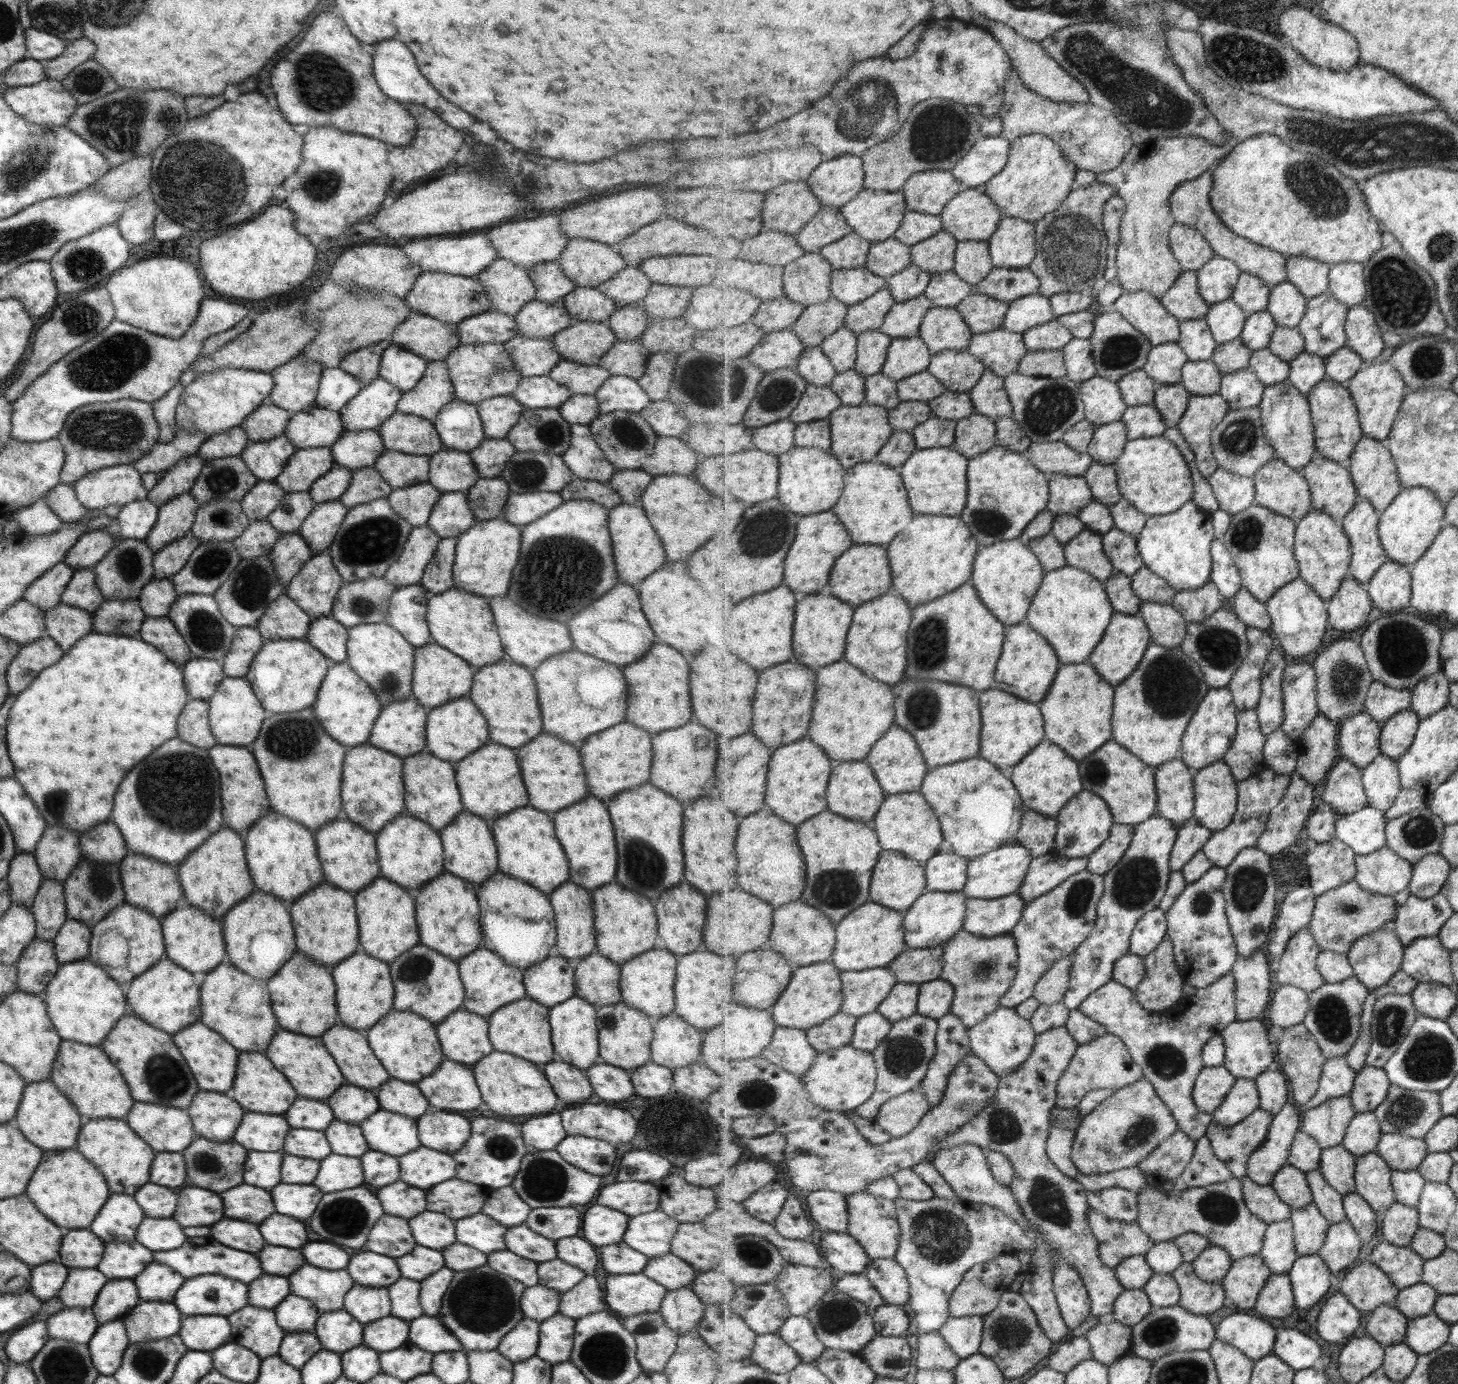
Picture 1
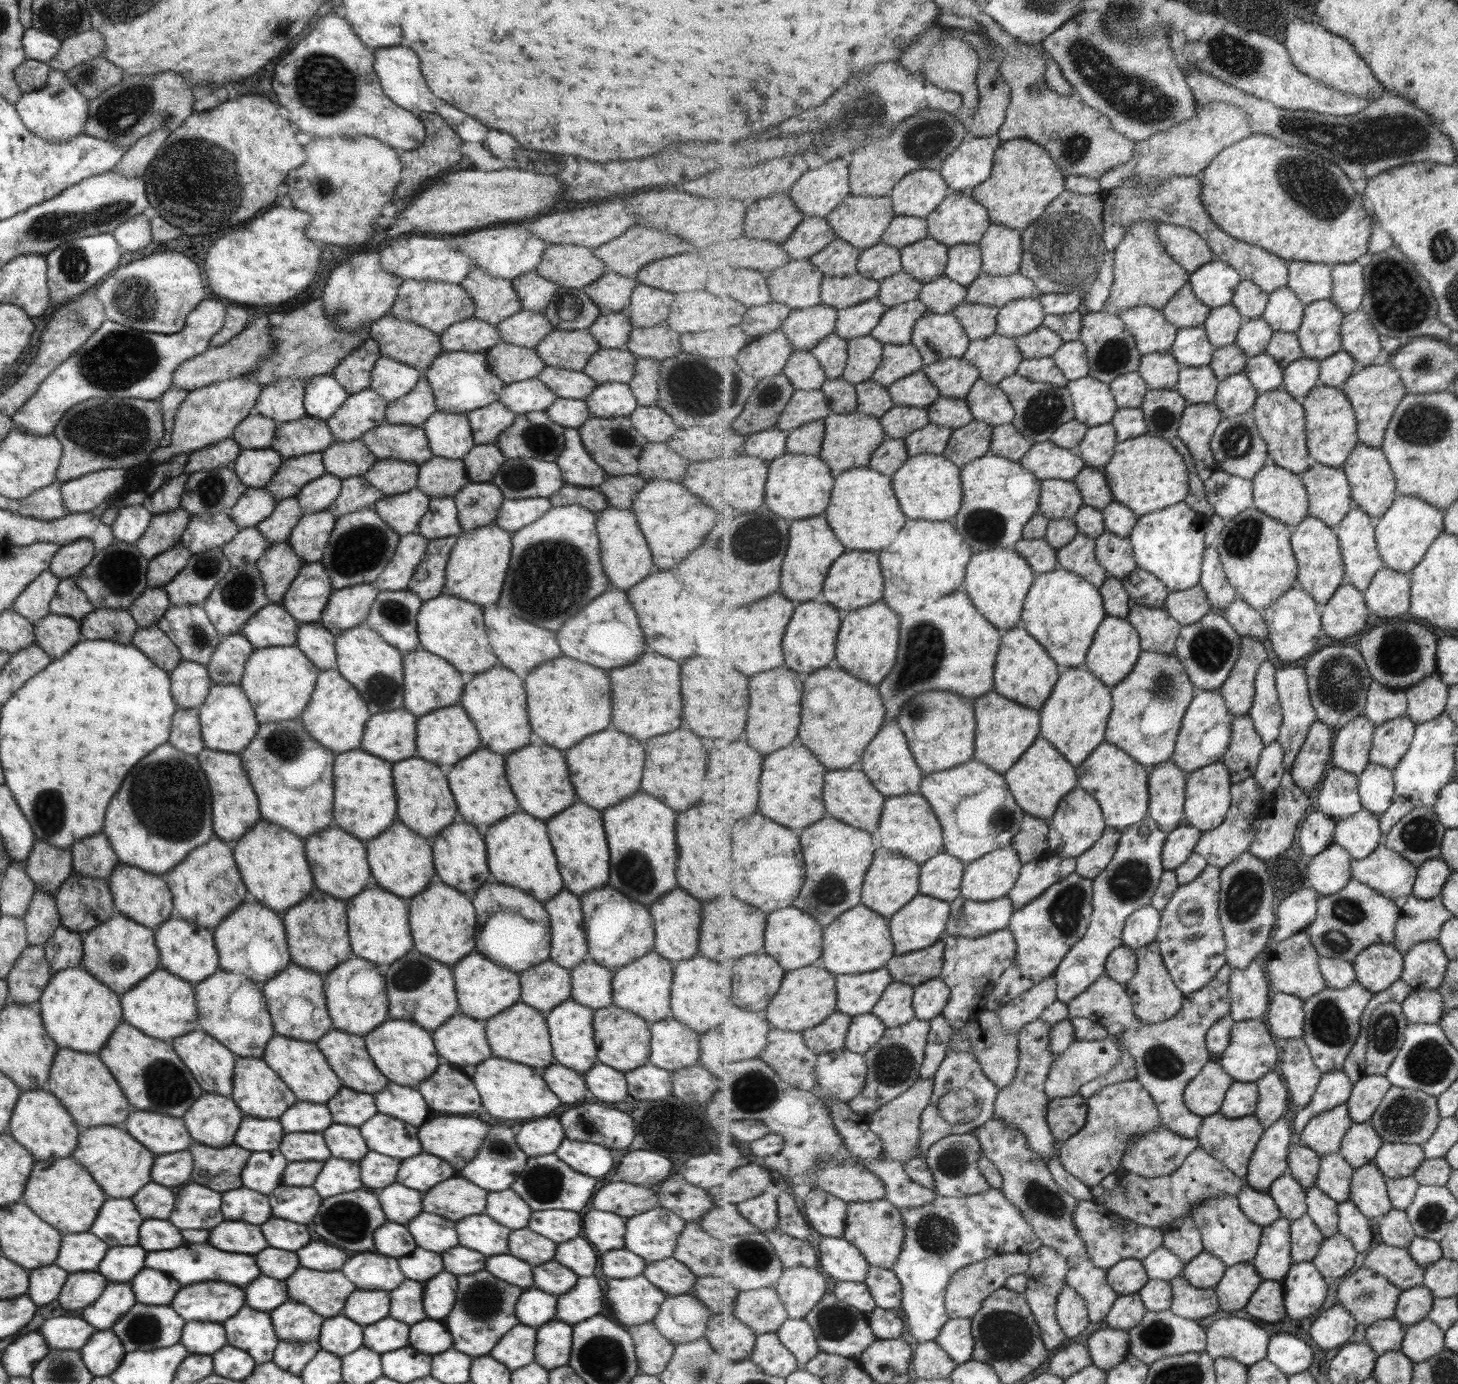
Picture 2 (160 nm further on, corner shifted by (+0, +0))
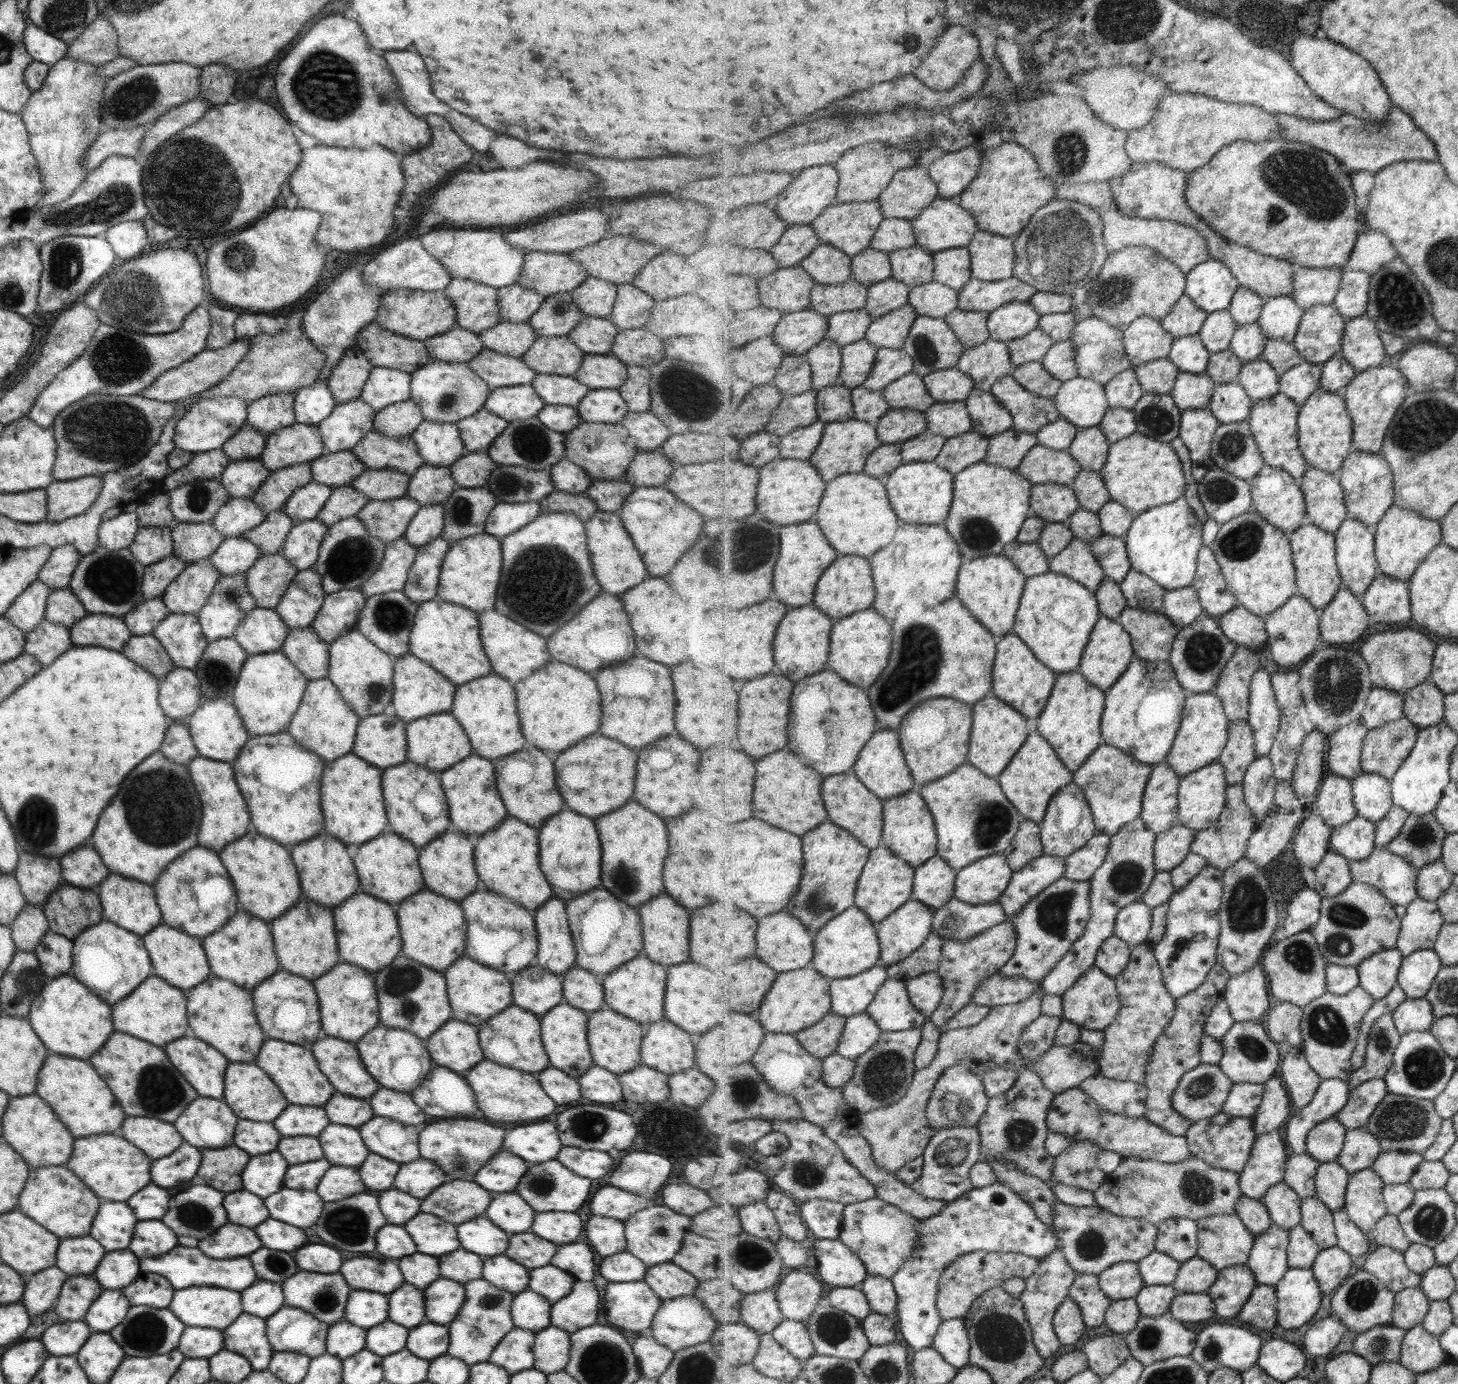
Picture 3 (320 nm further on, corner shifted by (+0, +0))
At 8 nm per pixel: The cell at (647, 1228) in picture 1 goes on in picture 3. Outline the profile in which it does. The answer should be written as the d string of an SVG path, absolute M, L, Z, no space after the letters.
M658 1202L657 1206L635 1212L624 1222L627 1222L624 1224L627 1252L638 1258L646 1267L671 1262L689 1228L689 1218L676 1214Z

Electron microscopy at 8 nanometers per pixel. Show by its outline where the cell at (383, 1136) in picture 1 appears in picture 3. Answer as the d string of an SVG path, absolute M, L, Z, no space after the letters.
M373 1117L358 1132L368 1152L398 1165L420 1158L418 1135L421 1126L405 1125L387 1118Z

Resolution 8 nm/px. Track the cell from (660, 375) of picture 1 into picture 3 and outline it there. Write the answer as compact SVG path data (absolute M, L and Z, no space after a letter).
M626 365L627 379L618 386L619 396L627 407L627 412L648 412L650 396L648 383L651 375L646 366Z

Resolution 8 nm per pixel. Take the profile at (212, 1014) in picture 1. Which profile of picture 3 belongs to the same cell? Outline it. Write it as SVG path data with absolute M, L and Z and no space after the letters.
M212 974L197 986L185 992L186 997L186 1017L188 1024L188 1034L201 1042L212 1046L219 1055L225 1056L227 1063L254 1063L255 1056L265 1039L260 1026L257 1024L252 1011L252 998L249 991L245 991L235 986L230 980L221 980Z

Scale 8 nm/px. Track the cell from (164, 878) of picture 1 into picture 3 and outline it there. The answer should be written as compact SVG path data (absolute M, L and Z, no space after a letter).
M109 873L97 885L95 893L101 905L103 921L112 922L112 924L120 926L123 930L128 930L141 937L161 924L159 907L153 889L148 884Z

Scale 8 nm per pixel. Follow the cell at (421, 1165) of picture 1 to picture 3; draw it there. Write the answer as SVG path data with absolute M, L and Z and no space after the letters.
M419 1158L398 1165L392 1188L423 1200L431 1194L431 1190L435 1190L446 1181L447 1177L438 1166L424 1158Z

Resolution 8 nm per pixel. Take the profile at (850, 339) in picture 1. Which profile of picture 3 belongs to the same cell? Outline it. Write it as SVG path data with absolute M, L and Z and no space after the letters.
M825 339L805 354L812 366L813 391L840 383L842 374L842 347Z

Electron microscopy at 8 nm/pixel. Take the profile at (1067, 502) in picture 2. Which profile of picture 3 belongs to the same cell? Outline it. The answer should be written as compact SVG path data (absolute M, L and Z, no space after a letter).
M1053 482L1034 484L1031 496L1033 514L1049 523L1067 523L1081 508L1075 491L1069 485Z

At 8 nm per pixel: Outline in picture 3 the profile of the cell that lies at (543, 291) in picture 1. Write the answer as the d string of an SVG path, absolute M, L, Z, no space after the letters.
M516 282L496 289L499 322L526 322L543 300L536 292Z

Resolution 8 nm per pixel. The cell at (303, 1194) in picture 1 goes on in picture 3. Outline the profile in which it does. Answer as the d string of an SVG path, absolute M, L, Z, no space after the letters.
M280 1188L275 1194L263 1199L263 1202L269 1210L269 1218L275 1218L295 1228L315 1224L324 1204L314 1191L291 1188Z

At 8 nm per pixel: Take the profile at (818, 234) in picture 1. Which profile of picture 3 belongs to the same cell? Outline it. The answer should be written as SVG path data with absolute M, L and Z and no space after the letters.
M811 224L791 225L783 238L769 249L783 268L797 266L823 242L817 237L817 231Z

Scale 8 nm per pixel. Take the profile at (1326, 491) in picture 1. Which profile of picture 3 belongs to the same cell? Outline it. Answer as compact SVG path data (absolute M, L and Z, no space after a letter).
M1311 467L1296 479L1306 494L1308 520L1315 526L1335 533L1349 516L1342 483L1331 472Z

